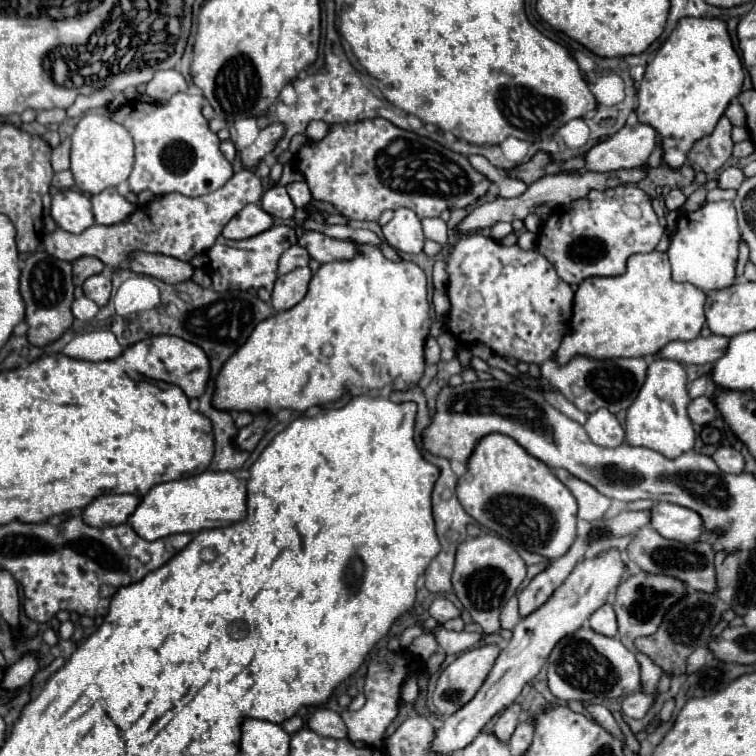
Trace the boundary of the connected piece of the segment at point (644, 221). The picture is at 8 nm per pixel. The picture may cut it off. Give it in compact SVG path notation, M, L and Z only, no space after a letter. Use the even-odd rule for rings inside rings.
M619 185L605 191L591 191L585 199L553 209L537 235L537 251L555 267L557 275L577 285L587 277L621 275L625 261L635 253L651 253L663 237L663 227L645 191ZM633 239L633 243L627 243Z

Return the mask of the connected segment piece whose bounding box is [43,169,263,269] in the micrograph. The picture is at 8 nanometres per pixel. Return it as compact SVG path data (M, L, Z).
M243 169L235 173L221 189L209 195L201 197L187 197L181 193L159 195L145 205L137 205L137 209L121 223L91 225L79 235L55 229L53 233L43 237L43 245L47 253L55 259L75 261L83 255L91 255L101 259L105 265L113 269L125 267L129 263L129 255L135 251L161 253L181 261L191 261L195 255L207 253L215 245L225 223L231 217L235 217L245 205L257 203L261 199L261 193L263 193L261 179L253 171Z

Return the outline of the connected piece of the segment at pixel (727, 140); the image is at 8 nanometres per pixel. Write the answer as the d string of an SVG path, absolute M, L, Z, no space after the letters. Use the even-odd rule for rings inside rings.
M721 117L715 131L693 145L689 153L689 161L695 171L699 167L699 171L703 173L713 173L731 157L731 151L733 151L731 121L727 117Z

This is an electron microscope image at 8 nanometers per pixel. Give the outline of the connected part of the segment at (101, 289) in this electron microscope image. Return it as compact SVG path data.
M97 273L97 275L91 275L85 283L83 283L83 293L85 297L93 299L99 307L107 305L109 301L109 295L111 295L111 279Z

